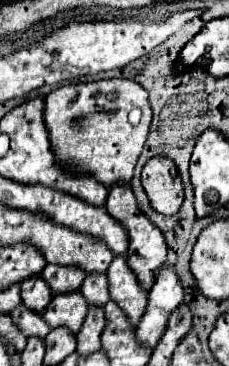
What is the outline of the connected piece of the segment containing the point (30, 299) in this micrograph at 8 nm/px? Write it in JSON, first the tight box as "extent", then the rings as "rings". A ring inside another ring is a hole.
{"extent":[22,274,52,312],"rings":[[[34,274],[34,278],[26,278],[26,282],[22,282],[22,302],[30,306],[30,310],[42,312],[46,308],[46,302],[50,302],[50,296],[52,290],[40,274]]]}

